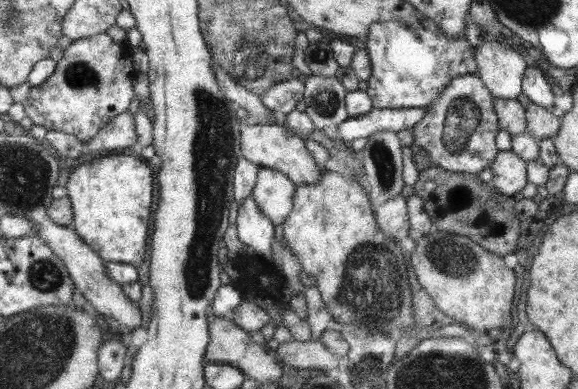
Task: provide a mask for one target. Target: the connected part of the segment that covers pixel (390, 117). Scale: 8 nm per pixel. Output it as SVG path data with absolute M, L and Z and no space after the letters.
M424 108L375 109L357 117L348 117L337 125L338 137L346 144L376 131L411 130L423 117Z

